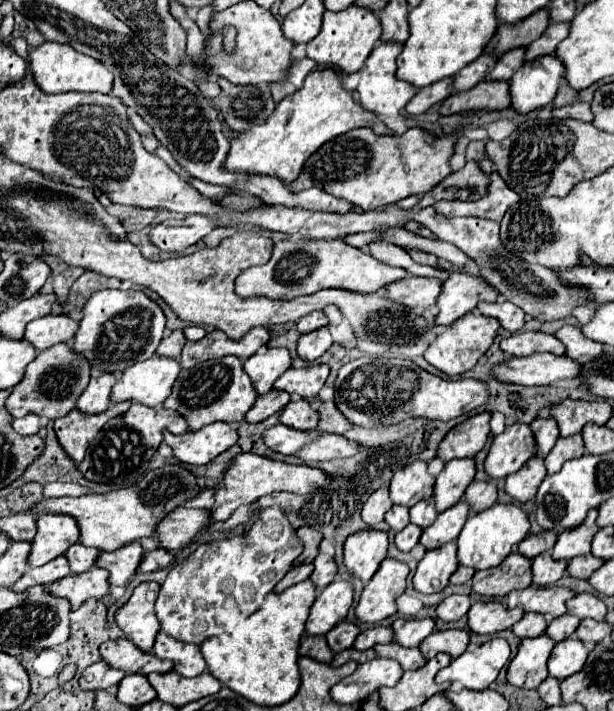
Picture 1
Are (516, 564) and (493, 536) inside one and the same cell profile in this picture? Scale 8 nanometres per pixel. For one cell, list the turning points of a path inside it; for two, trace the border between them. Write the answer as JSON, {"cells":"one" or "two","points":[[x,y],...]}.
{"cells":"two","points":[[476,570],[487,570],[495,568],[497,567],[497,565],[502,564],[502,562],[506,560],[506,558],[516,550]]}

